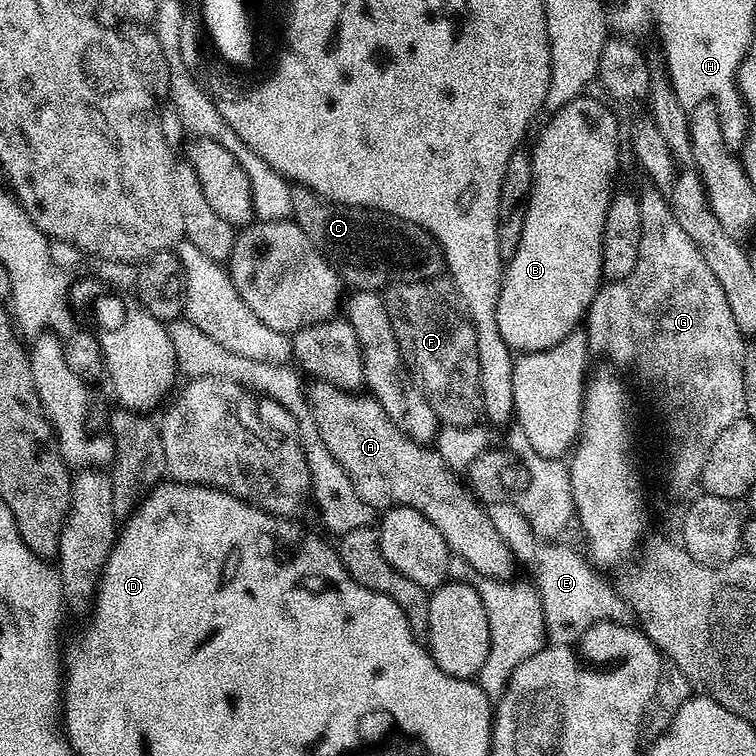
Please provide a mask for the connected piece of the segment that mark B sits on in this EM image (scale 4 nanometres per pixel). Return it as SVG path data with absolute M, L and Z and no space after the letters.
M585 94L576 100L566 102L566 106L551 113L547 118L548 125L540 132L536 140L536 148L531 149L532 154L532 193L528 196L528 206L524 209L524 225L522 226L522 242L518 242L518 250L514 250L514 258L506 261L503 277L500 281L498 294L498 330L509 348L517 353L530 353L546 350L556 346L568 334L578 328L585 319L588 308L592 305L596 292L602 286L602 230L606 226L606 210L610 206L614 195L612 183L616 180L616 167L620 164L620 128L616 125L616 116L607 108L607 103L599 104L592 94Z

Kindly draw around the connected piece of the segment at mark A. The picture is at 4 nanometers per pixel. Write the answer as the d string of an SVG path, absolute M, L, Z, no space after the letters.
M316 380L309 383L306 388L308 406L312 409L312 417L318 426L318 432L322 434L322 442L326 442L326 450L338 458L342 470L350 478L354 490L358 490L361 498L369 506L377 510L389 508L413 508L418 510L430 522L438 534L446 542L449 553L452 556L460 556L468 563L469 569L483 576L489 576L491 580L513 579L512 572L518 567L518 561L510 545L504 541L502 534L494 530L494 522L490 522L488 509L481 504L471 491L462 483L457 473L438 455L435 447L419 444L412 440L401 430L396 423L382 410L382 406L368 394L348 392L345 388L334 386L325 380Z

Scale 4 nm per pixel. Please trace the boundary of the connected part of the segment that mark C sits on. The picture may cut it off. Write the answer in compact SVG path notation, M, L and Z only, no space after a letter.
M303 186L292 189L291 219L310 238L339 274L349 289L358 292L380 292L389 284L404 280L437 279L445 271L444 252L422 224L411 224L377 208L356 208L352 204L337 204L314 190Z

